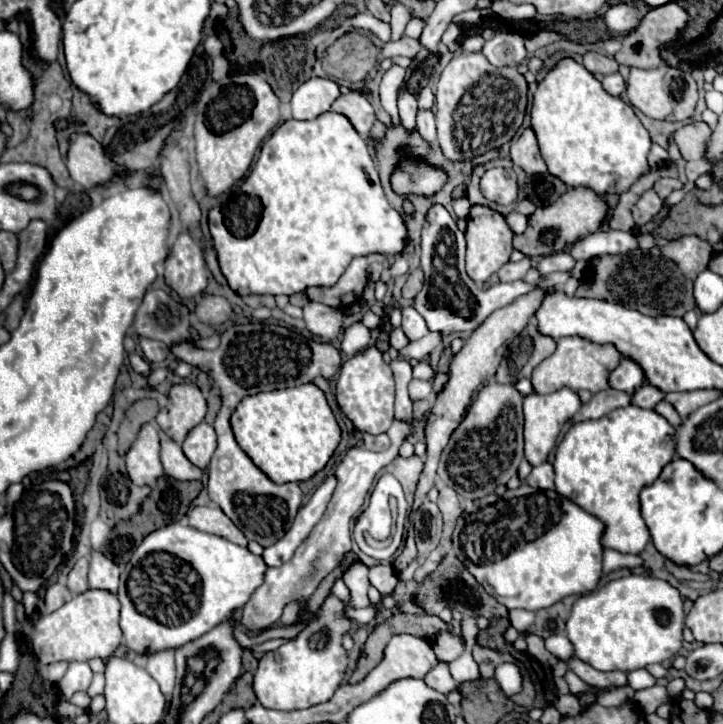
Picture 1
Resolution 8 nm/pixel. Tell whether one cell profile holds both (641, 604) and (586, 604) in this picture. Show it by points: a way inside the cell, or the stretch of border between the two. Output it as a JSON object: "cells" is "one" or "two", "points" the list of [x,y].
{"cells":"one","points":[[608,599]]}

